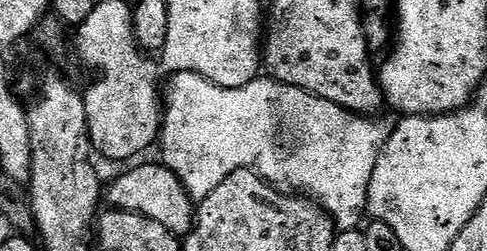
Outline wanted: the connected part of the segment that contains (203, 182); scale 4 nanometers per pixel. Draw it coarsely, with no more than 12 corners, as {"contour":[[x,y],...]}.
{"contour":[[179,72],[159,159],[193,200],[253,171],[362,226],[394,120]]}

